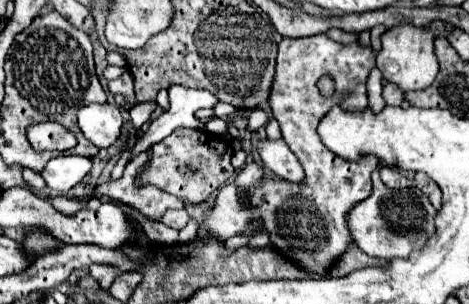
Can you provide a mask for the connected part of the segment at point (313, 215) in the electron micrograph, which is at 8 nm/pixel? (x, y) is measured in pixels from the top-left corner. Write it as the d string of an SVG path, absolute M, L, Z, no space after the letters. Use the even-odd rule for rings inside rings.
M325 34L307 36L307 38L283 38L279 42L277 72L275 72L275 80L273 80L273 88L271 88L271 96L269 96L269 106L271 106L273 118L281 126L281 134L283 134L285 144L299 158L299 162L305 170L305 186L293 186L291 184L291 186L269 188L269 184L259 184L257 188L253 188L253 196L249 198L253 208L247 210L239 198L239 190L235 188L235 184L229 182L227 186L223 186L217 192L217 206L215 206L213 214L203 222L203 228L199 230L199 234L201 236L209 234L209 236L215 236L219 240L227 240L227 238L243 232L249 220L263 218L263 226L271 232L271 244L277 250L281 250L291 260L299 262L305 270L313 270L317 274L323 274L351 242L345 214L351 210L351 206L355 206L357 202L361 202L363 198L367 198L371 194L371 174L377 168L379 160L375 156L365 156L359 162L347 162L347 160L335 156L331 150L325 150L323 142L319 140L317 124L319 124L321 116L325 116L329 112L329 108L337 106L337 104L343 106L345 110L365 110L367 108L365 82L367 82L367 76L369 76L373 66L375 66L375 58L371 54L371 48L361 48L357 42L343 46L343 44L329 40ZM323 74L335 76L335 96L331 96L331 98L323 98L317 92L317 80Z

